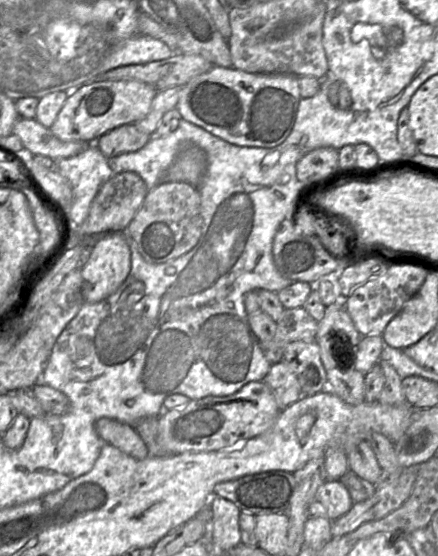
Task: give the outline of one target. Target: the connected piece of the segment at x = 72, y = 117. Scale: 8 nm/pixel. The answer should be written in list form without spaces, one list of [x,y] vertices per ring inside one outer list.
[[[107,80],[107,81],[93,82],[87,85],[83,85],[76,92],[69,93],[64,105],[62,106],[54,123],[49,129],[54,134],[54,136],[56,136],[58,139],[62,141],[84,141],[84,142],[94,143],[100,136],[104,135],[105,133],[125,124],[133,124],[139,121],[140,119],[144,118],[150,111],[151,104],[156,93],[157,90],[152,86],[143,82],[133,81],[133,80]]]

